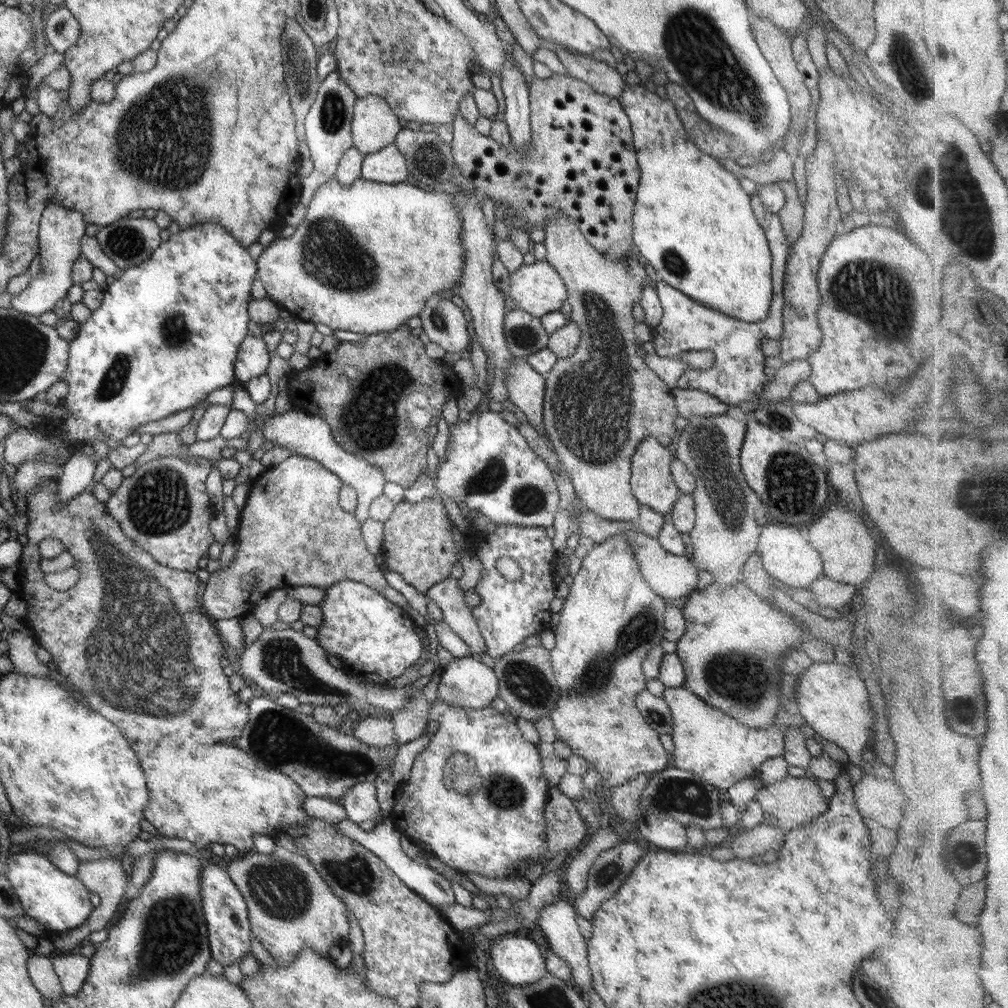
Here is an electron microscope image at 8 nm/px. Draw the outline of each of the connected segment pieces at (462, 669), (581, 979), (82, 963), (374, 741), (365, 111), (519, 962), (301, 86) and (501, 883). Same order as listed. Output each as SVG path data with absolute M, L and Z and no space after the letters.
M454 657L436 676L439 698L452 706L478 710L491 706L492 700L498 697L496 673L480 658Z
M566 895L560 901L549 904L546 908L540 910L538 926L540 926L547 938L550 951L567 962L567 965L571 968L572 979L588 994L588 992L593 990L593 987L591 986L592 973L589 969L587 940L580 933L578 924L576 923L576 916L577 913L572 905L571 898Z
M73 952L72 954L61 954L53 960L62 992L71 997L80 993L82 984L86 981L88 969L90 968L90 959L86 956Z
M366 717L350 726L349 733L365 745L382 748L397 742L395 724L390 718Z
M380 96L357 98L351 124L353 146L369 155L394 143L396 135L403 129L398 118Z
M498 938L490 957L504 981L516 986L535 984L547 973L540 948L528 938Z
M290 19L284 25L284 33L281 37L281 56L282 65L284 67L284 82L290 97L290 104L295 116L295 129L298 142L305 141L305 118L308 116L311 106L317 99L319 85L317 62L318 54L316 54L313 40L304 33L302 23L299 20Z
M470 872L466 876L480 890L482 895L506 895L515 901L528 899L532 884L526 879L490 879Z

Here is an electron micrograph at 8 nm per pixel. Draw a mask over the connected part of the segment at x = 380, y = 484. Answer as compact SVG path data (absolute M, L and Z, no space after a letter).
M261 407L257 411L258 416L251 422L245 413L232 409L223 424L220 436L224 440L234 440L240 438L244 433L260 431L262 432L264 443L273 442L276 447L286 448L292 455L297 454L298 456L311 458L319 462L326 470L338 476L340 482L355 488L359 502L353 514L361 524L368 520L370 506L378 496L383 494L382 488L384 488L386 483L384 475L375 466L338 448L338 445L332 439L332 431L330 431L328 424L324 422L324 419L311 414L307 408L297 411L292 407L288 412L282 412L282 414L275 413L274 416L268 416L266 413L262 420L259 418L262 412Z

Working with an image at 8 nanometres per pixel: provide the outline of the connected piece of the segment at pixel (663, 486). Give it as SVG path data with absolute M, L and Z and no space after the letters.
M652 436L644 438L638 444L638 448L631 458L631 479L629 483L634 498L638 500L641 506L648 506L648 508L652 508L654 512L663 516L672 512L674 502L681 493L671 473L672 461L673 457L670 450L662 446L661 442Z

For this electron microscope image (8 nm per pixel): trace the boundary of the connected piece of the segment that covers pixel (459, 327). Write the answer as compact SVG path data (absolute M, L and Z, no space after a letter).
M439 293L428 299L419 316L430 342L436 342L445 352L465 355L472 339L466 329L469 323L467 316L460 307Z

